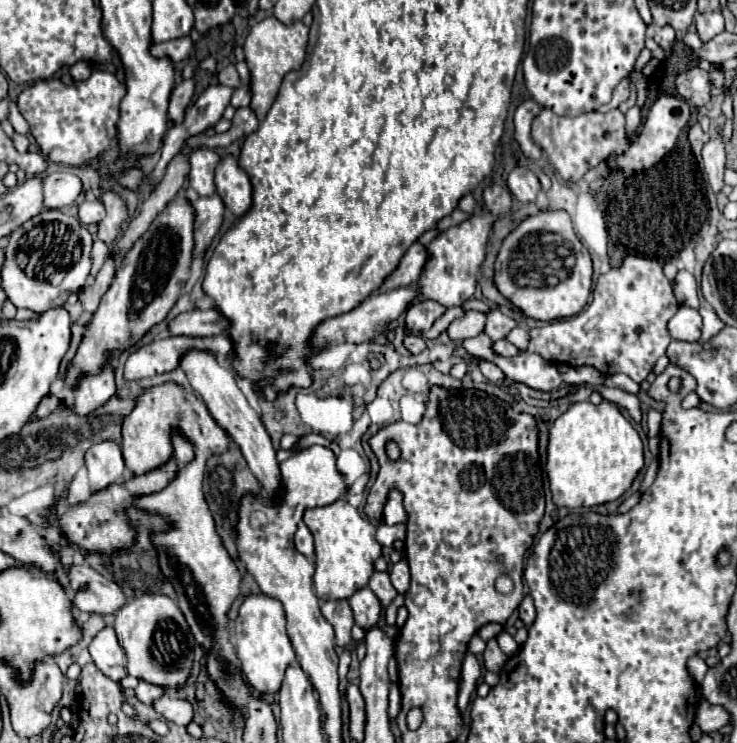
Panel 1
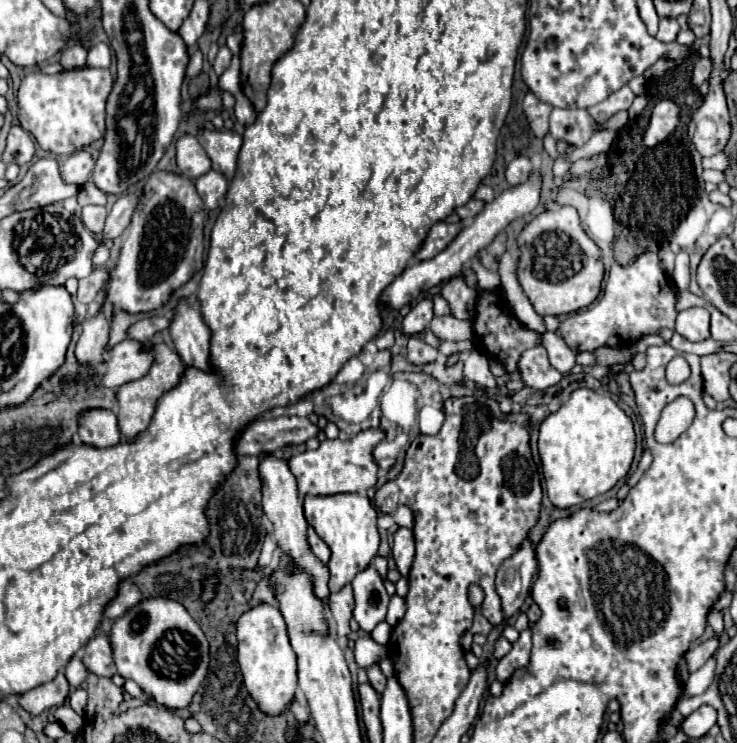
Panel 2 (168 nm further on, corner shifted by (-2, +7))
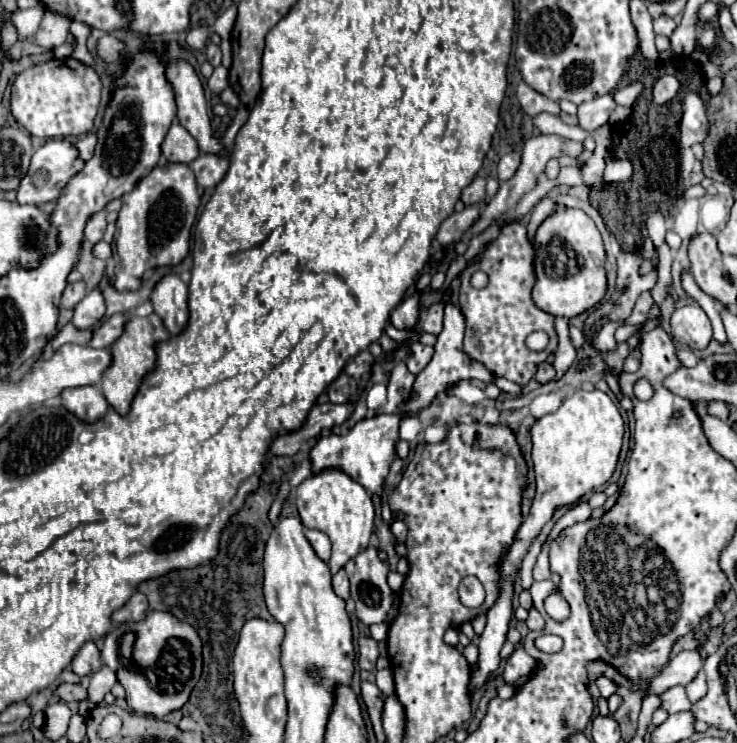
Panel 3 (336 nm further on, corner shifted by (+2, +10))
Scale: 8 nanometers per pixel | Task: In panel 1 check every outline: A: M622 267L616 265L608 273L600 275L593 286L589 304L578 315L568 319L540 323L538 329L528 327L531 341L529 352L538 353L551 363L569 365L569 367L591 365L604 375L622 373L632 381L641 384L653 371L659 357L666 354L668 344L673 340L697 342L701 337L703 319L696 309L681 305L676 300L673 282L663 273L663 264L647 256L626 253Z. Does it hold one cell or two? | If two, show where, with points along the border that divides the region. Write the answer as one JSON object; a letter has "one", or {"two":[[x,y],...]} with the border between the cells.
{"A":{"two":[[681,306],[669,318],[666,325],[667,331],[673,339]]}}

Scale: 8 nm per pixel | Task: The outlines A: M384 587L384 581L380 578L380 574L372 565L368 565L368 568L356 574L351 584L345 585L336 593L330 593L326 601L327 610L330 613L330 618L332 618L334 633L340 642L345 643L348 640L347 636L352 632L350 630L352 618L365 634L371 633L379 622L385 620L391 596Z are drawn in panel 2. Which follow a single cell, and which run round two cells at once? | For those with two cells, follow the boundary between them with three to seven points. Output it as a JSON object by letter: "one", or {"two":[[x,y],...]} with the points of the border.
{"A":{"two":[[351,584],[354,601],[353,617]]}}

